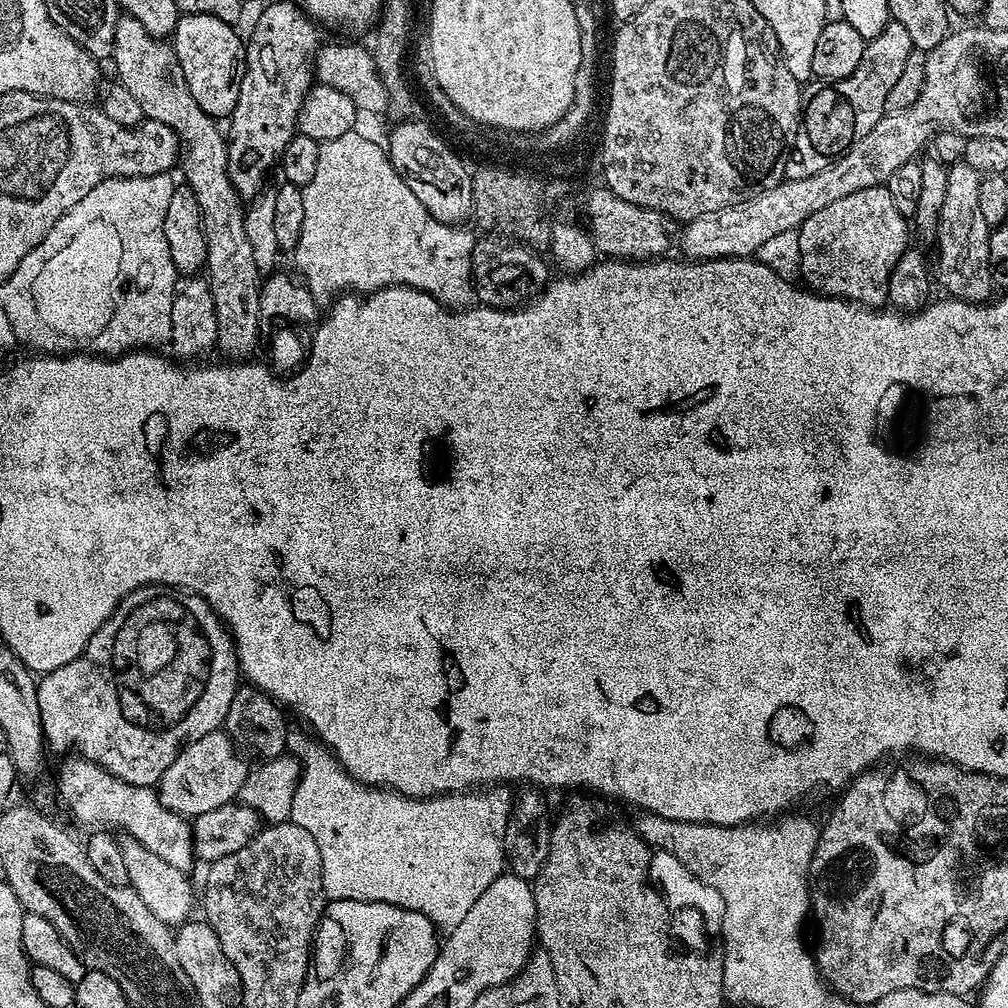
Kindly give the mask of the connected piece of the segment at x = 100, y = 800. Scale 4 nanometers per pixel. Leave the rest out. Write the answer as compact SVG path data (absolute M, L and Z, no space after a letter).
M75 758L60 768L58 800L68 807L68 812L87 830L112 830L115 824L125 828L131 839L137 840L146 850L158 854L158 858L170 862L178 870L187 873L194 864L192 855L192 830L189 821L162 806L159 791L155 787L143 788L122 782L93 760Z

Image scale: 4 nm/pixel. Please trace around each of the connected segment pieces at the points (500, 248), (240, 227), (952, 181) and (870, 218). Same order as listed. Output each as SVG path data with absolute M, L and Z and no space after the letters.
M492 234L485 235L477 239L472 251L472 283L475 299L481 305L490 308L519 308L529 300L536 299L548 287L550 279L548 268L550 269L549 261L532 249Z
M127 14L121 15L116 22L114 30L114 50L110 57L111 63L116 63L115 79L142 106L145 117L154 122L162 122L170 126L174 134L180 140L182 149L178 161L179 171L184 171L183 183L190 190L194 190L194 198L198 198L198 206L202 214L202 226L206 234L206 279L210 286L210 294L214 298L214 314L218 318L218 338L216 348L224 351L229 361L240 362L256 348L260 340L260 285L262 273L257 270L254 262L254 253L250 247L250 241L246 238L246 226L244 225L245 201L234 190L228 173L228 142L225 133L217 121L198 102L194 102L194 94L190 94L190 86L186 86L186 74L182 74L182 62L178 62L178 54L175 47L167 39L150 34L138 18Z
M963 162L951 165L948 168L948 181L946 182L946 202L942 202L940 225L936 231L934 247L937 248L936 264L934 260L934 280L937 285L945 288L949 297L957 300L969 300L972 304L982 304L991 301L994 296L992 271L990 270L990 242L988 233L990 225L986 218L982 218L982 206L978 206L978 186L981 173Z
M886 186L846 194L822 210L810 214L798 229L802 250L800 275L803 283L821 296L834 296L865 306L880 306L888 298L888 279L894 262L909 247L910 224L894 206Z

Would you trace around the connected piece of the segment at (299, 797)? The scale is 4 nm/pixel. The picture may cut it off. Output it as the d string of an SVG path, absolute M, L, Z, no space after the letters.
M290 734L286 738L286 749L290 750L291 755L300 761L300 781L292 795L292 814L291 823L302 826L302 830L306 830L306 834L310 834L310 838L314 838L315 844L318 845L318 854L322 854L322 886L324 887L324 895L328 900L365 900L366 902L386 902L393 904L399 908L406 910L414 910L423 916L432 916L432 872L440 872L440 900L444 903L444 918L440 921L441 927L451 930L454 926L458 926L458 922L462 922L462 918L466 918L466 914L470 911L470 906L474 906L474 902L478 902L478 897L486 891L486 886L490 886L490 882L494 882L494 878L498 878L506 868L504 859L504 835L506 834L506 826L508 819L512 813L511 802L514 798L513 793L507 787L496 786L488 790L469 790L463 794L458 792L449 792L447 796L434 796L431 798L417 798L415 796L403 796L401 792L394 792L387 788L374 788L367 784L363 784L361 780L356 780L352 775L344 769L343 766L336 761L335 756L328 751L322 744L318 743L311 735L296 736Z

